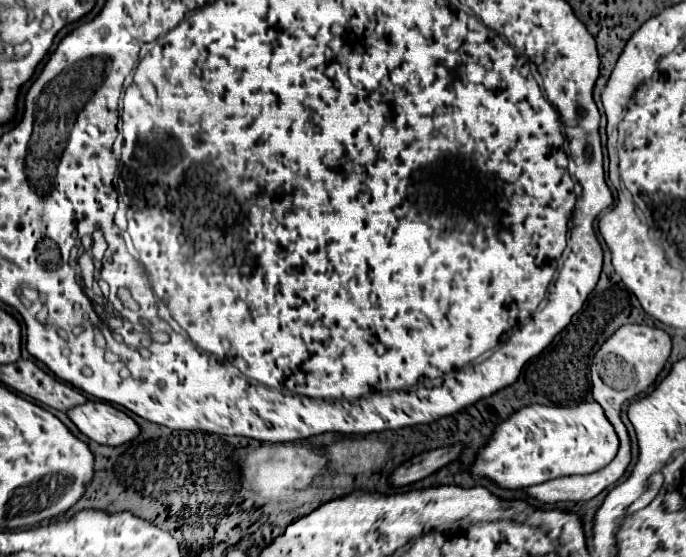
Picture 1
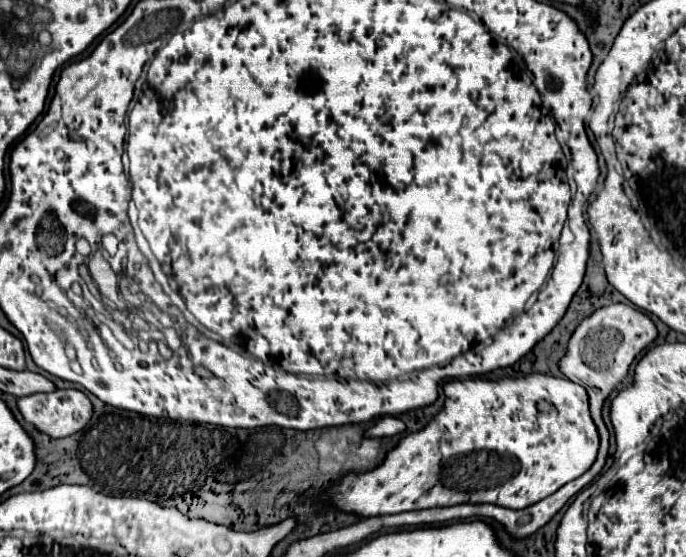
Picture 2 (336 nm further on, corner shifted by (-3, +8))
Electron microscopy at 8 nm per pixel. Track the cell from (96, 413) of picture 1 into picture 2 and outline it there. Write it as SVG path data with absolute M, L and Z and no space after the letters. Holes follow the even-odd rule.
M75 388L19 398L19 410L27 422L31 422L37 430L49 434L51 438L65 438L81 432L91 422L91 416L93 416L91 400L81 390L75 390Z

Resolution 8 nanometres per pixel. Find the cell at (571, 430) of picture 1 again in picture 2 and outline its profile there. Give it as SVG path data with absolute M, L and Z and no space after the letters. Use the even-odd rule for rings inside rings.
M543 374L503 378L497 382L475 378L447 382L443 390L447 394L445 408L421 432L405 436L379 468L339 480L327 494L331 504L365 518L465 502L493 502L503 504L505 508L527 508L579 478L597 458L599 432L589 412L589 396L583 386L571 380Z

